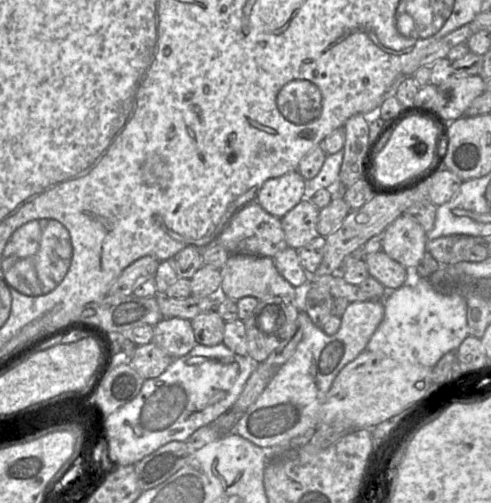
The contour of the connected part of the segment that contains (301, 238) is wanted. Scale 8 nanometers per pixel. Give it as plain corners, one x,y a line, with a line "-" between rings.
303,198
280,219
288,247
297,250
319,235
318,214
319,209
310,199

